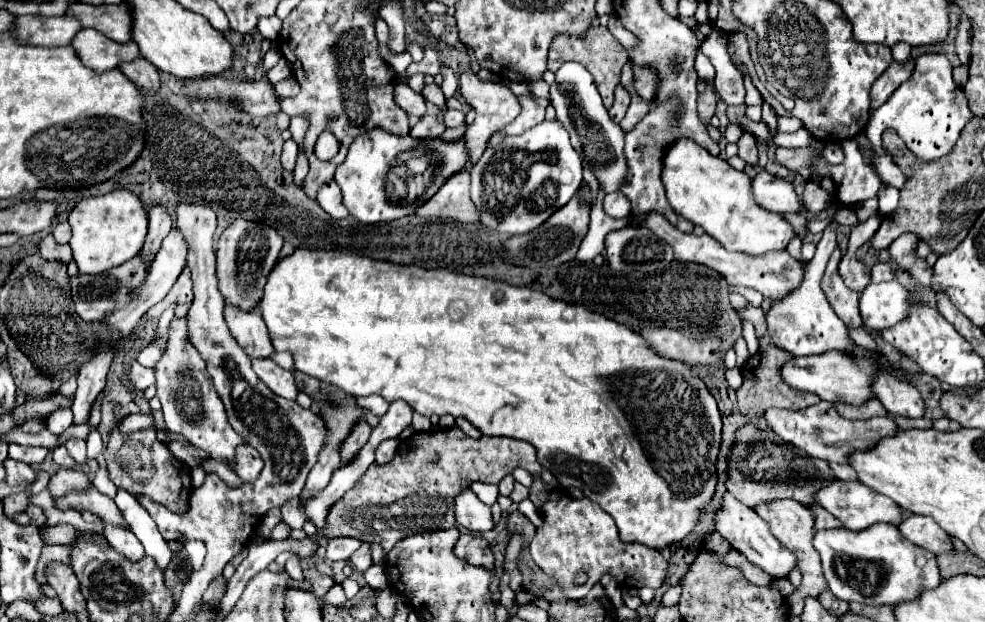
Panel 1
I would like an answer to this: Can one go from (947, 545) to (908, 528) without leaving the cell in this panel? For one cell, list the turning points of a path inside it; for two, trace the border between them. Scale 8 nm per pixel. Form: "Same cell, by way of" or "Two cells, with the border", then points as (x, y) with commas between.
Same cell, by way of (926, 535)

